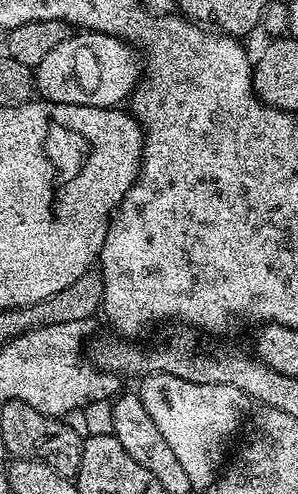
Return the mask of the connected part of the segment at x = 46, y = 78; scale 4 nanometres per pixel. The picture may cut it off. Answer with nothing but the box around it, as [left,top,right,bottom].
[35,31,143,108]

